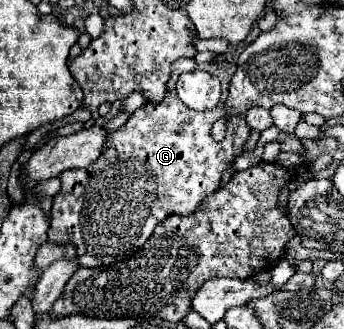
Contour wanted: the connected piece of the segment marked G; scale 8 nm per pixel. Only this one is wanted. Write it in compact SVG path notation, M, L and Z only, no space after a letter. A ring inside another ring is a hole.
M182 58L174 62L170 80L168 80L168 92L160 104L146 104L138 108L128 122L112 132L106 138L106 144L102 148L102 156L90 164L90 168L72 168L62 172L60 182L62 190L54 196L52 204L52 222L48 230L50 242L74 242L78 250L78 262L84 268L98 268L108 266L112 262L118 262L130 254L134 254L152 234L158 222L168 218L170 214L184 214L188 216L198 208L198 204L206 198L206 194L212 194L220 186L222 172L234 162L234 158L242 152L244 144L250 138L250 126L246 124L244 116L232 116L228 118L228 128L224 140L216 142L210 134L212 124L218 118L226 116L226 96L228 96L228 84L236 72L236 64L232 62L212 62L212 64L198 64L190 58ZM184 70L210 70L210 74L218 76L222 80L222 98L220 104L210 112L194 112L184 102L180 102L176 94L176 80Z

